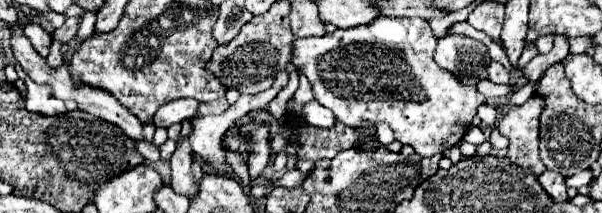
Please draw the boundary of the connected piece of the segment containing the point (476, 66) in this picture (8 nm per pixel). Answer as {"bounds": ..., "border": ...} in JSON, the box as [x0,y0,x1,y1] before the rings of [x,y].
{"bounds":[435,34,491,86],"border":[[[449,34],[445,36],[445,50],[435,50],[435,62],[459,76],[463,84],[475,86],[479,80],[487,78],[491,58],[481,42],[461,34]]]}

